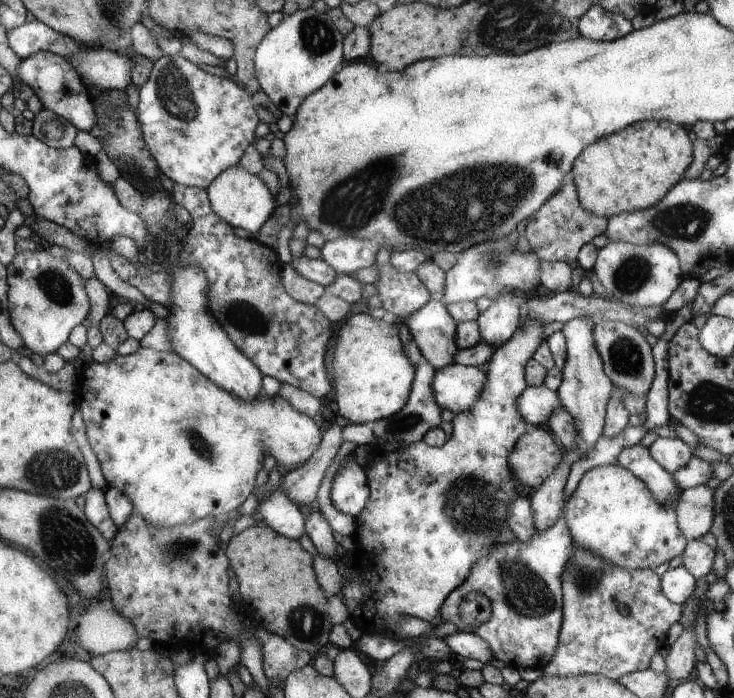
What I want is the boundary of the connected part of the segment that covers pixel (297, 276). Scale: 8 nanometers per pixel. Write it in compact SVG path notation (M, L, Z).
M283 264L282 270L285 292L289 294L293 300L300 301L308 305L316 304L316 300L326 293L324 286L317 282L310 281L302 276L292 265Z

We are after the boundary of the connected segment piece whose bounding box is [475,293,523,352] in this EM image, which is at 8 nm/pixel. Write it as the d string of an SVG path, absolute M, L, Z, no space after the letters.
M502 294L488 310L481 312L475 321L482 341L488 342L494 352L502 348L518 330L523 311L519 302L514 294Z

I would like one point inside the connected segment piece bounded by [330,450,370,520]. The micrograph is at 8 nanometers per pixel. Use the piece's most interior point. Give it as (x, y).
(350, 491)

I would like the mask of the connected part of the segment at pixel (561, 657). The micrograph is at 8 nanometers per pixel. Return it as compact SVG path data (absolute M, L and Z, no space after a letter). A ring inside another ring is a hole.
M576 542L573 543L574 546L572 546L572 550L574 550L574 552L572 552L572 558L568 560L565 572L562 572L562 600L564 600L564 604L562 604L562 632L560 640L558 640L557 652L554 652L554 658L550 660L549 664L545 665L545 668L542 668L542 670L544 670L544 672L542 672L542 677L562 676L562 678L566 678L566 676L590 675L604 676L605 678L610 678L612 681L617 681L620 676L626 676L626 674L632 672L646 670L652 663L654 654L664 646L664 640L656 640L656 638L664 638L666 632L668 632L668 628L670 628L674 622L680 621L682 608L673 601L670 601L669 598L665 596L664 592L660 592L660 578L658 578L658 574L654 574L652 568L624 570L624 568L620 568L620 566L608 564L604 558L600 558L600 556L594 554L594 552L590 552L588 548L584 548L584 546L576 544Z

